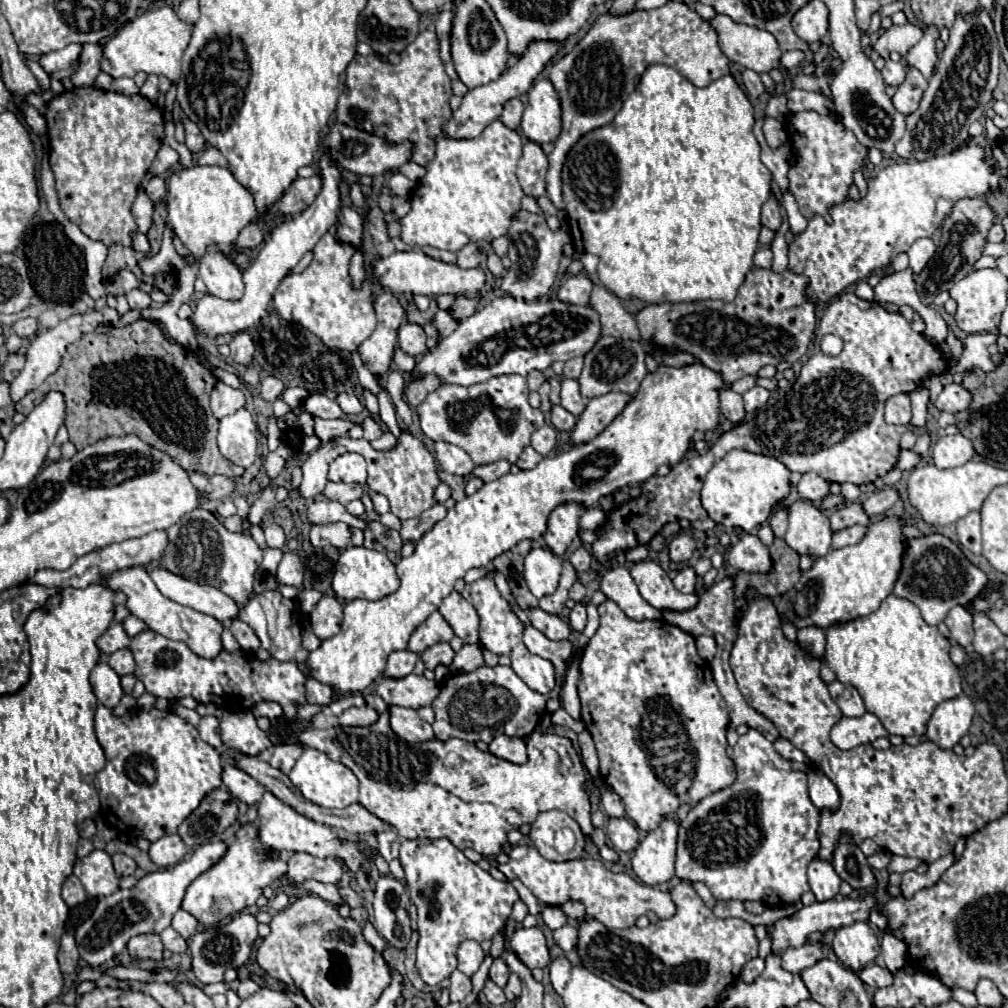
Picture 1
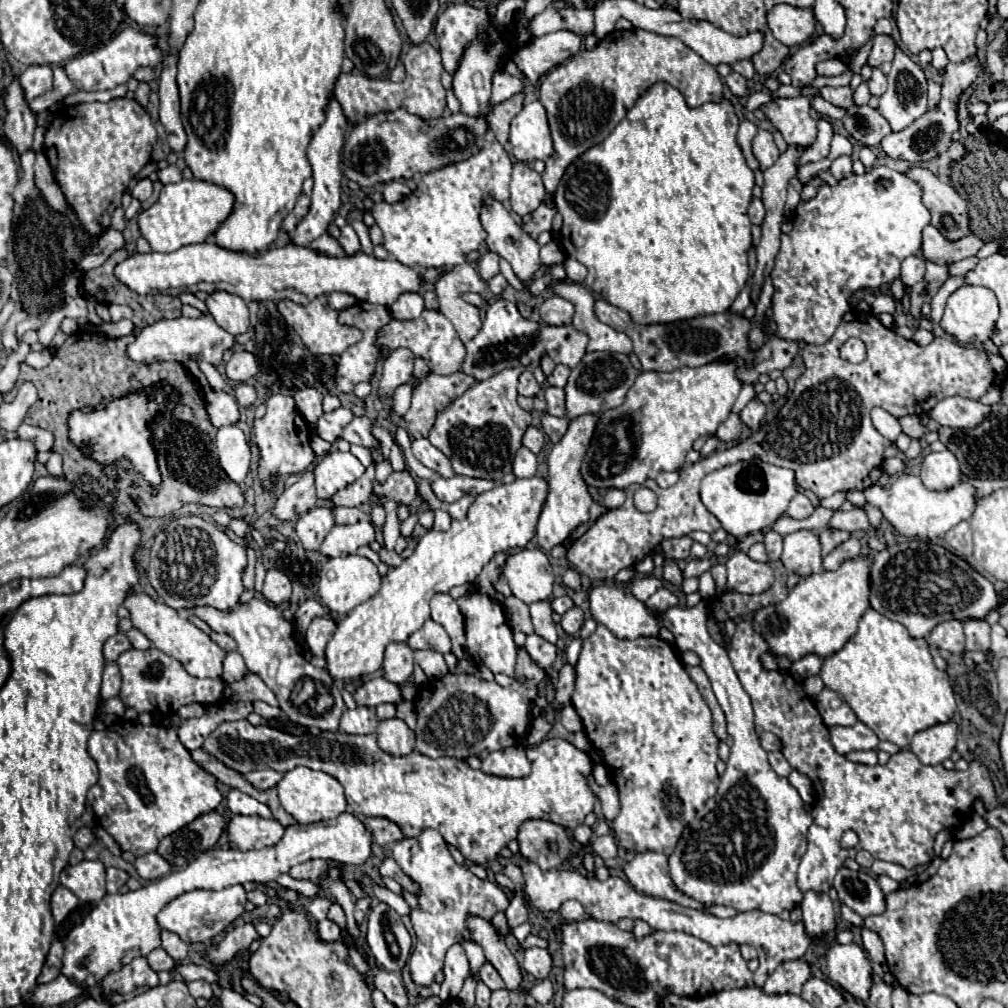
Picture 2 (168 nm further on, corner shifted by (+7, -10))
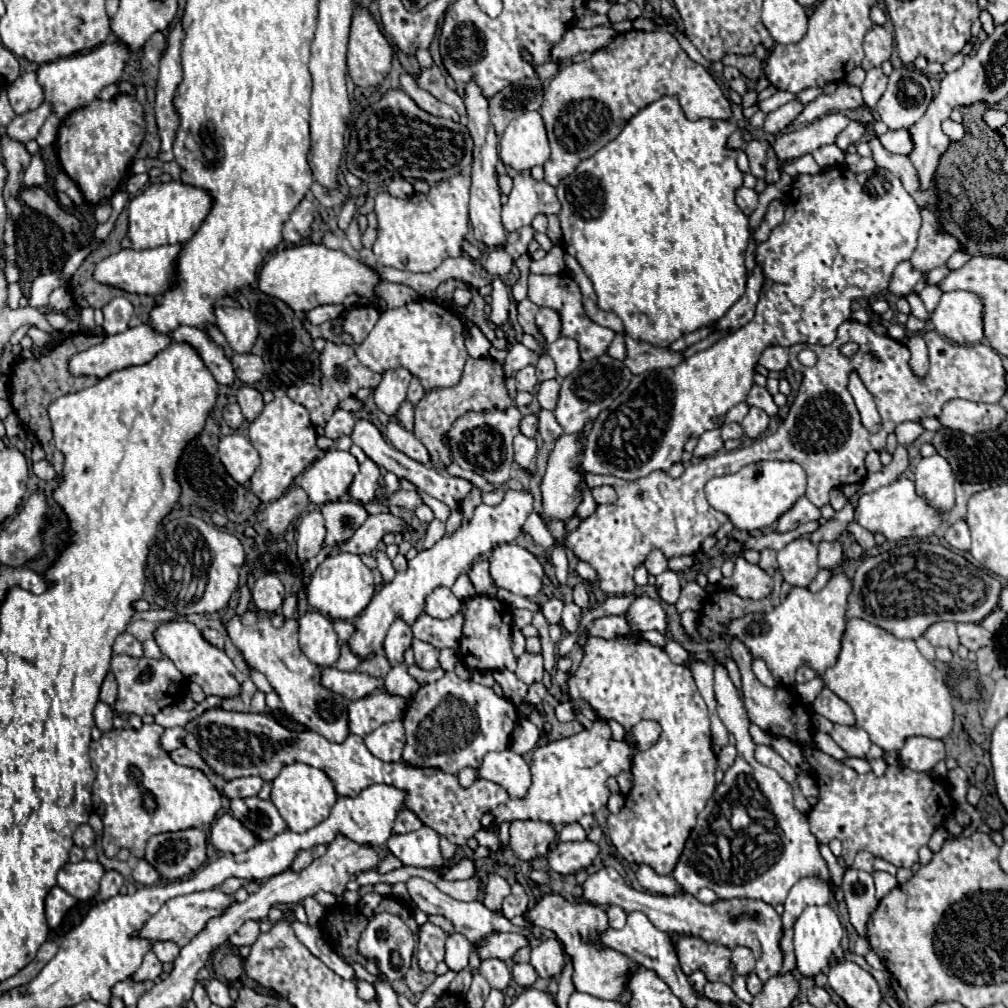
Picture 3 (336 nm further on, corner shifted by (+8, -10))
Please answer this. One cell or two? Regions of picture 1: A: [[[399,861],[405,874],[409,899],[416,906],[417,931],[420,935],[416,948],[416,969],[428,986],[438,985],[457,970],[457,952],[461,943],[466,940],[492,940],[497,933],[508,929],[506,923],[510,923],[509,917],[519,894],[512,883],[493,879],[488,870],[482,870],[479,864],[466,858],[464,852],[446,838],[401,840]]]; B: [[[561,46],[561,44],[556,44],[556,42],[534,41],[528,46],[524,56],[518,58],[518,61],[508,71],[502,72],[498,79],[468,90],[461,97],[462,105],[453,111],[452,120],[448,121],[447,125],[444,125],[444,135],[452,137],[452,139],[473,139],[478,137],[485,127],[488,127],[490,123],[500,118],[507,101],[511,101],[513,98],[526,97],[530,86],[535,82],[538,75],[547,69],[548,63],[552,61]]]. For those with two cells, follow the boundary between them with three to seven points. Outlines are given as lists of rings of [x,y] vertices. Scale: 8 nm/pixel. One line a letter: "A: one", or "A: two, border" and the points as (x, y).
A: one
B: one

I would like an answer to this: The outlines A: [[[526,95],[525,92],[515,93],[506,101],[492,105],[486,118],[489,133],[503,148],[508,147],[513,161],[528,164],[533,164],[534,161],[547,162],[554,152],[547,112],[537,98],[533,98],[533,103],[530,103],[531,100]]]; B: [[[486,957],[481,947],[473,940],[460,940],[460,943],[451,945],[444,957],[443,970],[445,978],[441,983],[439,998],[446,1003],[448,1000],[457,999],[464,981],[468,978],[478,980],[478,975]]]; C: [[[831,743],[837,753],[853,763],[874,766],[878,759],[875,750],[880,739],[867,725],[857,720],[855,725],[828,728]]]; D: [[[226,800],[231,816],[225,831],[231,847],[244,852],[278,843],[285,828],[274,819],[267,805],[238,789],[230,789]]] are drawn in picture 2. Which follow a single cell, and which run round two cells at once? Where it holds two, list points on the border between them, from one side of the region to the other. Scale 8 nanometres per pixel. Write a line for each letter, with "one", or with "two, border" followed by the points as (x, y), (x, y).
A: two, border (527, 99), (523, 103), (521, 110), (509, 123), (508, 147)
B: two, border (460, 943), (466, 954), (470, 977)
C: two, border (874, 750), (856, 749), (851, 750), (845, 755)
D: two, border (231, 814), (252, 815), (273, 818)

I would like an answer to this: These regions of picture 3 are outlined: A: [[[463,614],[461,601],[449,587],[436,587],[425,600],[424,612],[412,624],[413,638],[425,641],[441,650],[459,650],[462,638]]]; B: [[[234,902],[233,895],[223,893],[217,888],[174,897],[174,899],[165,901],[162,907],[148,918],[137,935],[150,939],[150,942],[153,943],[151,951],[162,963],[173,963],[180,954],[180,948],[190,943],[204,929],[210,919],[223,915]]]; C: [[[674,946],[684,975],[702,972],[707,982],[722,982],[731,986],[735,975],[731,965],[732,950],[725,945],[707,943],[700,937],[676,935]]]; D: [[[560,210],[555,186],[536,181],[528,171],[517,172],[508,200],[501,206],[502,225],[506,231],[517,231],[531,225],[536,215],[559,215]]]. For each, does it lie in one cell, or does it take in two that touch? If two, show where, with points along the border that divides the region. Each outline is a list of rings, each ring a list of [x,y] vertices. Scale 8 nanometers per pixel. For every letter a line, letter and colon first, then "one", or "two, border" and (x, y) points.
A: two, border (424, 612), (441, 619), (460, 612)
B: two, border (153, 943), (156, 940), (171, 940), (181, 947)
C: one
D: one

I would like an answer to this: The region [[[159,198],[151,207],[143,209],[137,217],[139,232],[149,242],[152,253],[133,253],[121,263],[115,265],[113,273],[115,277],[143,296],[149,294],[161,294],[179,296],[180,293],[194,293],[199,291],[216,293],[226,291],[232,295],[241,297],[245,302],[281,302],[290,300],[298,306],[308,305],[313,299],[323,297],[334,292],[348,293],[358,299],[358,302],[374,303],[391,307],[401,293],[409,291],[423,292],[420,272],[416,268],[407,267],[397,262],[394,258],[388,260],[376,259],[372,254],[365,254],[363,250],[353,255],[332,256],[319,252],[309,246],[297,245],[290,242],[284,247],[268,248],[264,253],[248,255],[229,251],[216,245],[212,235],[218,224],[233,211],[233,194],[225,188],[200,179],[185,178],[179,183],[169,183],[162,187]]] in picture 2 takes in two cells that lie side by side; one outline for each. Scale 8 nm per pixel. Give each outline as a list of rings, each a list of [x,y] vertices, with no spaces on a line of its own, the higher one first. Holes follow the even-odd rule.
[[[183,178],[162,188],[157,201],[137,217],[140,235],[149,242],[153,252],[173,252],[185,245],[210,240],[218,224],[233,211],[233,194],[213,183]]]
[[[210,239],[185,245],[173,252],[133,253],[115,265],[113,273],[123,285],[143,296],[226,291],[245,302],[290,300],[298,306],[308,305],[313,299],[324,295],[342,292],[352,295],[358,302],[391,307],[401,293],[423,292],[424,289],[419,270],[407,267],[394,258],[376,259],[363,250],[353,255],[332,256],[292,242],[284,247],[270,247],[264,253],[248,255],[223,249]]]

